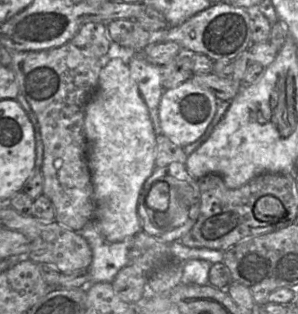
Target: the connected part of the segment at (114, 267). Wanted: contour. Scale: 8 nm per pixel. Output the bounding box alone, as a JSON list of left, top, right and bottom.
[78,221,133,283]

